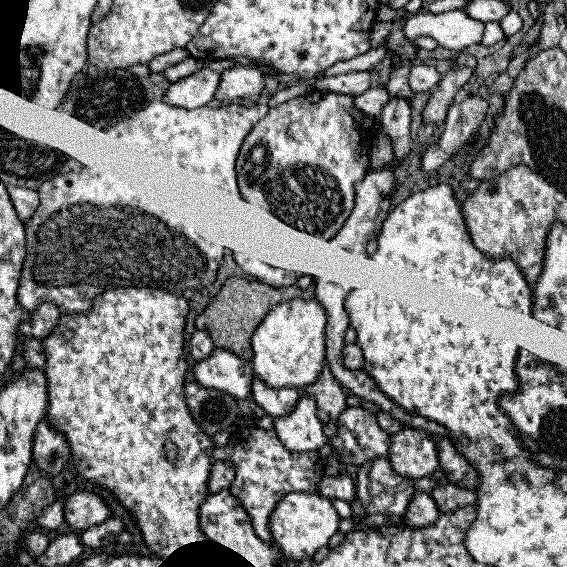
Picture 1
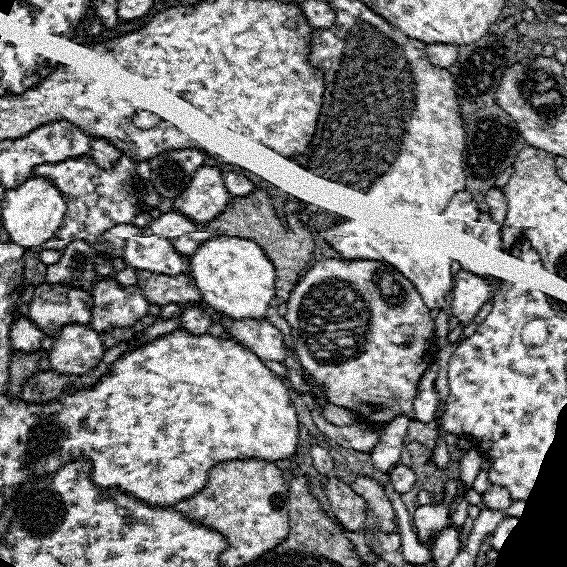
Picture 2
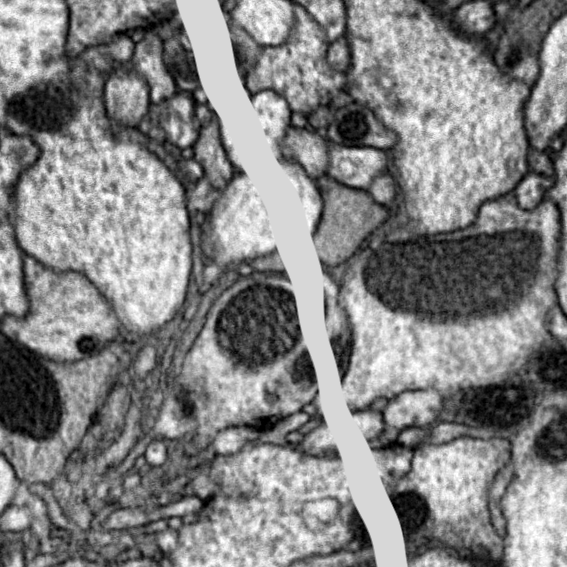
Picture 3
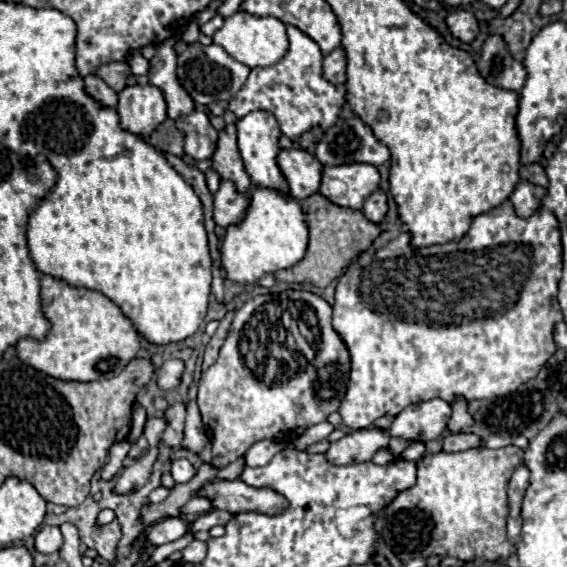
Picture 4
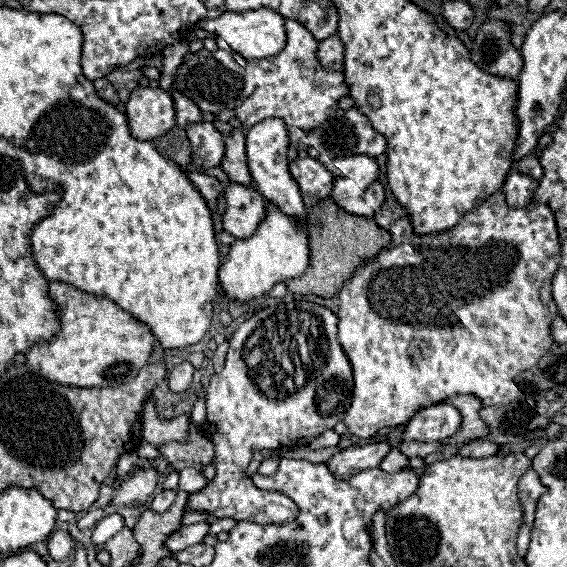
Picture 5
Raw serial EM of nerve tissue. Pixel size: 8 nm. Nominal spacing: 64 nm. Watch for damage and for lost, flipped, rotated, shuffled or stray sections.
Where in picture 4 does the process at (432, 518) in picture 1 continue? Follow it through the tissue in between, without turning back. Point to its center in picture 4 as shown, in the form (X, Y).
(140, 66)

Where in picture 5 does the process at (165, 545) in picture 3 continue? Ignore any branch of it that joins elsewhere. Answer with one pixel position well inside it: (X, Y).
(201, 555)

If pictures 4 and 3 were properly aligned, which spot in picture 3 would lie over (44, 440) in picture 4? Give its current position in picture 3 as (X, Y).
(27, 415)

